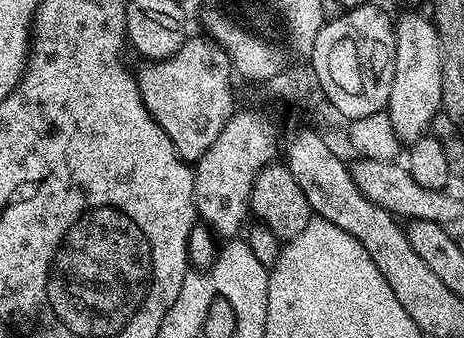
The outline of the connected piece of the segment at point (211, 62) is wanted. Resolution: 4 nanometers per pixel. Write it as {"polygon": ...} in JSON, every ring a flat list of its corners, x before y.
{"polygon":[[206,35,201,36,191,36,180,47,180,51,176,51,170,57,159,61,146,61,143,69,137,70,136,73,138,90,144,99,144,107,148,107,156,123,160,123,168,139,172,139,172,147,176,147,178,154,187,163,197,163,202,158,204,151,208,151,212,143,216,143,220,131,224,131,228,119,236,112,234,85,230,82,230,77,232,78,230,57,217,41]]}

